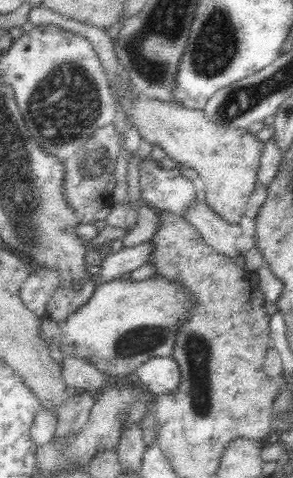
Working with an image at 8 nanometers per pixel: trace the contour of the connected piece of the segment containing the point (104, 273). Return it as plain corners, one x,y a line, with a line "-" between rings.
146,241
142,244
122,247
117,252
108,254
100,264
100,272
93,276
96,286
103,282
118,279
126,272
131,273
136,268
146,264
154,252
154,243

